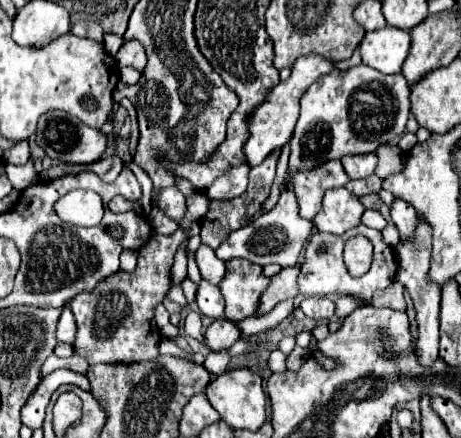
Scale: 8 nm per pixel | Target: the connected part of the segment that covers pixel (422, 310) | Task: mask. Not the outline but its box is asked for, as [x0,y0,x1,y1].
[396,220,440,368]

